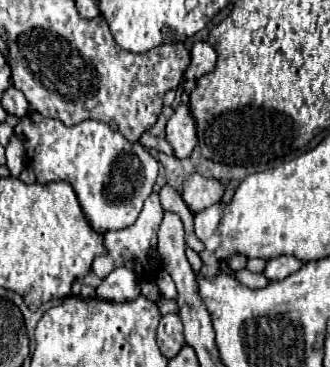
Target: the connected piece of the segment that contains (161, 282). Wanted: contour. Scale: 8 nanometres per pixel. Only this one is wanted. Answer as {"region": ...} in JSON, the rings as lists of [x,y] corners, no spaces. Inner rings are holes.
{"region":[[[165,270],[157,276],[157,286],[159,286],[161,296],[165,296],[165,298],[177,298],[177,288],[175,288],[175,282],[173,282],[173,278],[171,278]]]}

